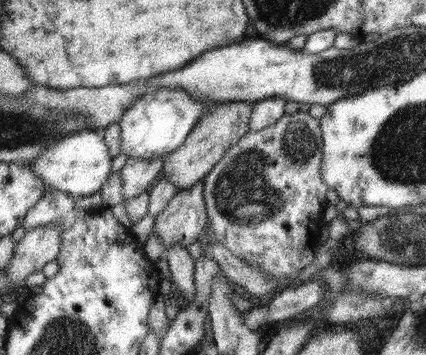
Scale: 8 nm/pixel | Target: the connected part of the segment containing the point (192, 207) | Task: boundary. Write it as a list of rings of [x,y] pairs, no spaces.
[[[201,180],[191,188],[179,190],[167,203],[163,212],[156,216],[153,233],[161,237],[165,248],[174,244],[187,247],[196,240],[201,240],[207,224],[208,214],[204,199],[204,182]]]

